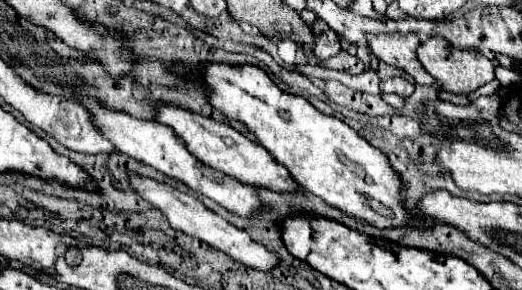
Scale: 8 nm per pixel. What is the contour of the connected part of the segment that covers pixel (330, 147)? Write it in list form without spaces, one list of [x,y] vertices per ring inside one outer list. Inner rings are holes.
[[[170,62],[168,72],[176,74],[184,82],[192,80],[202,84],[204,98],[214,110],[222,112],[228,120],[240,122],[280,166],[290,170],[290,176],[306,192],[322,198],[326,204],[378,228],[396,228],[404,224],[434,226],[432,220],[422,216],[418,216],[420,220],[412,220],[412,214],[402,208],[398,194],[400,180],[380,150],[370,146],[344,120],[326,116],[306,98],[280,90],[260,66],[224,62],[200,62],[188,66],[186,62]],[[280,112],[286,112],[288,118],[280,116]],[[362,194],[376,200],[376,208],[370,208]]]

